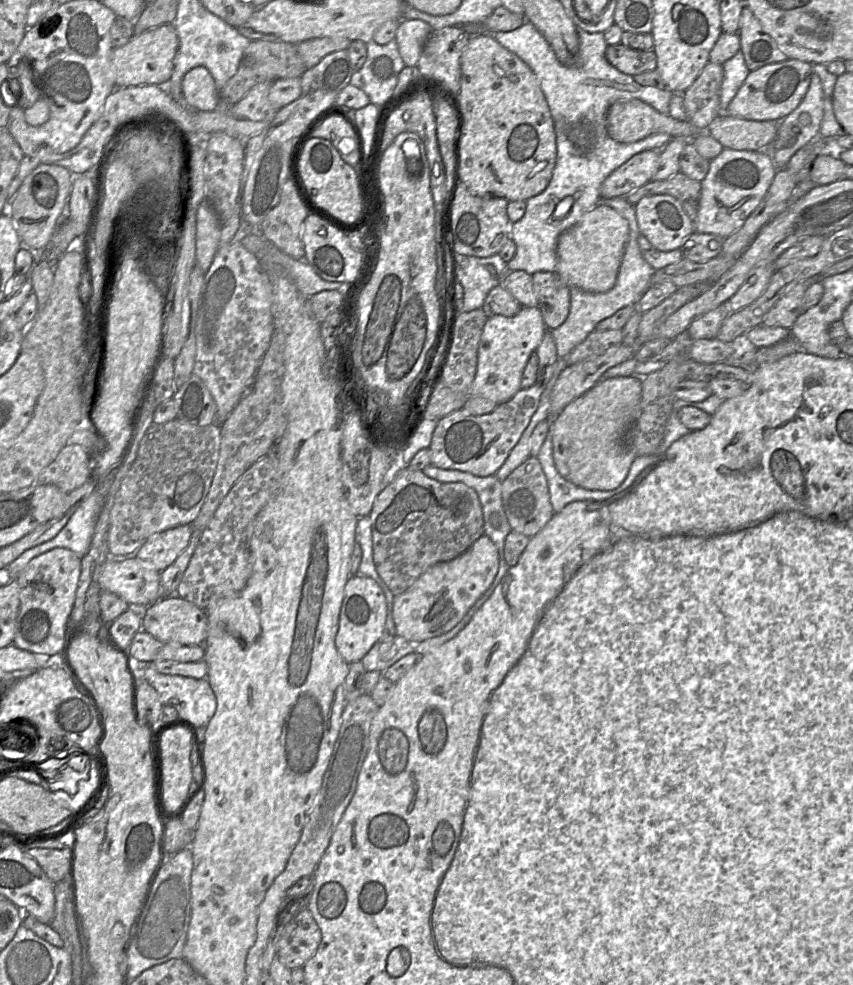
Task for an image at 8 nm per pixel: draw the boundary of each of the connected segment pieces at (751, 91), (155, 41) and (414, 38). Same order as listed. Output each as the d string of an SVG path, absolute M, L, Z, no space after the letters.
M787 59L750 71L743 85L729 103L725 114L753 121L781 121L797 108L811 82L812 65L797 59Z
M164 24L134 35L125 45L114 48L111 53L116 86L118 88L140 85L165 86L172 75L178 47L178 35L172 24Z
M403 19L399 22L395 40L406 66L417 65L424 44L431 32L431 26L419 19Z

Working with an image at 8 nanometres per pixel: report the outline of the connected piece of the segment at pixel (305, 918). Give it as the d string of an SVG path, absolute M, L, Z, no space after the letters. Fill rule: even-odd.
M308 909L301 910L283 930L276 958L287 968L303 967L316 952L321 931Z

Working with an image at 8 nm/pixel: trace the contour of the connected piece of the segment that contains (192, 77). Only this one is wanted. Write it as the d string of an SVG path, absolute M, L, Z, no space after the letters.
M203 66L190 69L182 79L182 95L197 110L212 111L219 107L219 91L209 71Z

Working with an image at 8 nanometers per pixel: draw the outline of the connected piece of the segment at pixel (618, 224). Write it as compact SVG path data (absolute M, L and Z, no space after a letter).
M596 204L558 237L556 273L569 287L592 293L609 291L616 283L628 234L624 217L608 205Z

